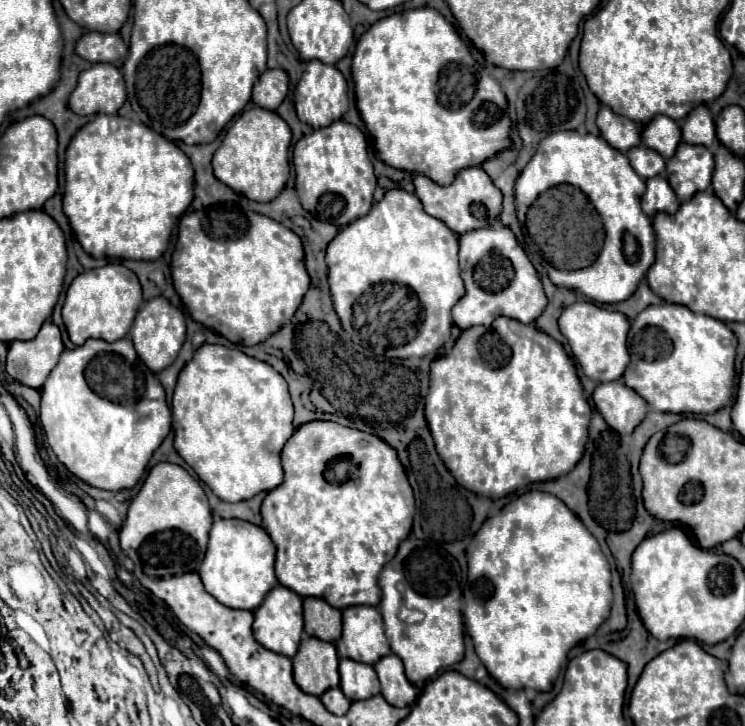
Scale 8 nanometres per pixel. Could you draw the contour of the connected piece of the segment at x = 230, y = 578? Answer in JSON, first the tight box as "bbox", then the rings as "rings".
{"bbox":[199,519,277,611],"rings":[[[217,519],[209,533],[209,545],[199,567],[199,577],[205,591],[211,593],[219,603],[233,609],[255,611],[259,603],[263,603],[267,591],[277,585],[273,563],[275,545],[263,527],[241,519]]]}

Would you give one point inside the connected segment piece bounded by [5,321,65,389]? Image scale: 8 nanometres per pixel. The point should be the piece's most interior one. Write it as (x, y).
(29, 362)

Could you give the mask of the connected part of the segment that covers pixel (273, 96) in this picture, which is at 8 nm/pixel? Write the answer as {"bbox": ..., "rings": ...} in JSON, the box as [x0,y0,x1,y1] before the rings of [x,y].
{"bbox":[253,69,289,111],"rings":[[[267,69],[253,85],[253,103],[263,109],[275,111],[287,95],[287,85],[289,77],[283,69]]]}

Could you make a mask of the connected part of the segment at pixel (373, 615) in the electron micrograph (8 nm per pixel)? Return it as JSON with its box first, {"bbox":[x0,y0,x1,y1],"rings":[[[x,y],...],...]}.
{"bbox":[335,605,391,665],"rings":[[[371,605],[343,609],[342,636],[335,645],[340,659],[355,659],[369,665],[377,663],[383,655],[389,655],[391,649],[379,609]]]}

